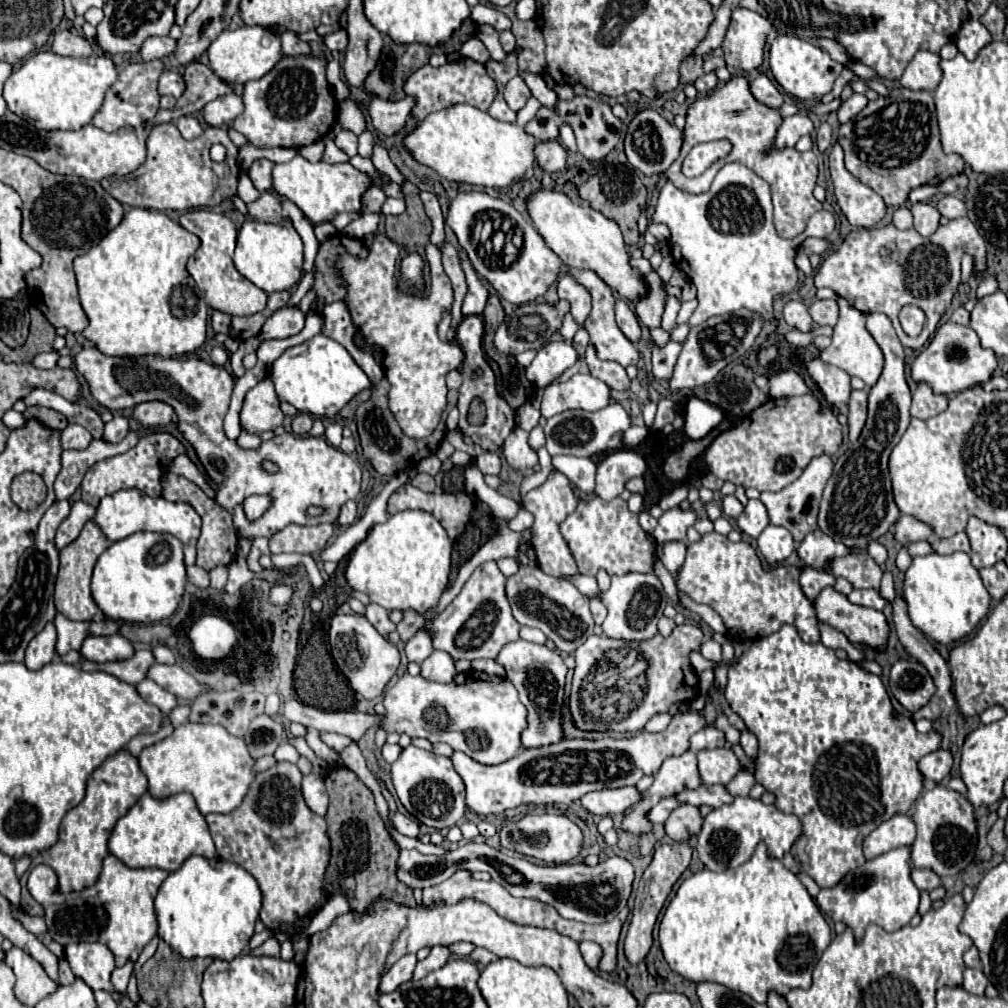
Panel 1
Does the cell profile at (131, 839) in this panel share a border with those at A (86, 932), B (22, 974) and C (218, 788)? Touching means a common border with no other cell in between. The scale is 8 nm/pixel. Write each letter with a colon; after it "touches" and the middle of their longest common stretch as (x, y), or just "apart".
A: touches (138, 867)
B: apart
C: touches (179, 792)

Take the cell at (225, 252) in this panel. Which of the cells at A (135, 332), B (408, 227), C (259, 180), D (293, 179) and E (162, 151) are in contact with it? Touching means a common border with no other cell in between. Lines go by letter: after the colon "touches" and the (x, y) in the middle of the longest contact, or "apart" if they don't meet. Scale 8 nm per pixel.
A: touches (188, 260)
B: apart
C: apart
D: apart
E: touches (196, 208)

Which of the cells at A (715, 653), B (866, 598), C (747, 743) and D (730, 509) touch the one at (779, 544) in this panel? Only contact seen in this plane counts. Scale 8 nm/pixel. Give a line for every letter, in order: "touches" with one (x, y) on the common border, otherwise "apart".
A: apart
B: apart
C: apart
D: apart

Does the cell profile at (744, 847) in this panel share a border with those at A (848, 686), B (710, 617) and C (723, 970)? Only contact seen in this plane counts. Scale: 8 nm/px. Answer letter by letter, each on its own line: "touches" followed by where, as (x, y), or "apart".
A: touches (797, 818)
B: apart
C: touches (747, 861)

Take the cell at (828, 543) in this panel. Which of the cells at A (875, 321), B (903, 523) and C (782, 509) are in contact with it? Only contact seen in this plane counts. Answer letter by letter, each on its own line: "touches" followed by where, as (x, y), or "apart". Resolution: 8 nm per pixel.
A: touches (833, 537)
B: apart
C: touches (807, 535)

